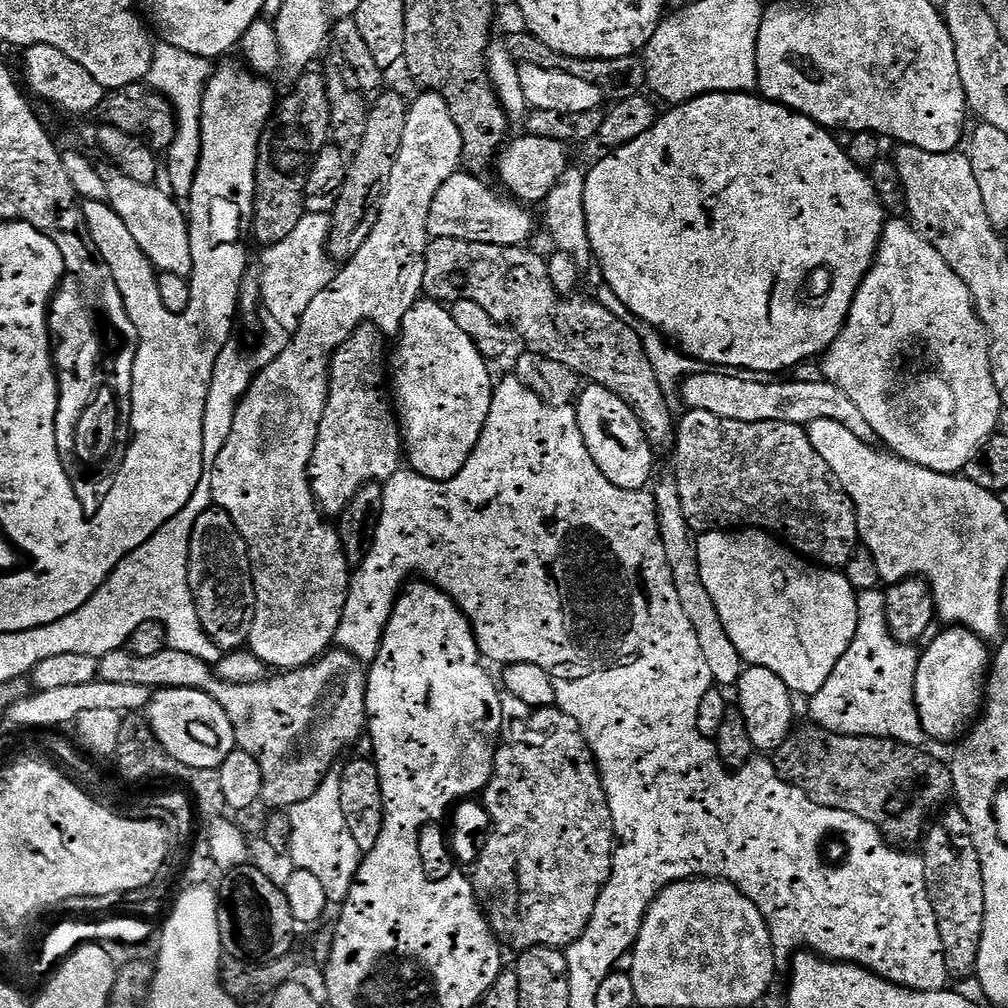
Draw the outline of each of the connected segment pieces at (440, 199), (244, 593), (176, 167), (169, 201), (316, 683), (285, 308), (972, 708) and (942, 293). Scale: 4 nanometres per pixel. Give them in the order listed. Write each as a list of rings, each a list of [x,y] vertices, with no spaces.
[[[457,172],[441,186],[438,194],[434,194],[428,219],[429,237],[458,238],[515,248],[527,245],[532,236],[532,216],[528,213],[531,211],[515,199],[499,200],[478,177],[467,176],[466,172]]]
[[[209,510],[198,522],[194,522],[192,541],[188,547],[188,585],[200,626],[212,637],[221,650],[240,650],[247,645],[252,619],[256,617],[256,583],[252,580],[252,561],[248,555],[248,543],[238,534],[234,522],[225,512]]]
[[[163,42],[157,43],[152,53],[152,69],[147,74],[147,83],[172,104],[176,116],[176,137],[166,151],[169,184],[167,187],[171,195],[180,202],[187,201],[194,190],[194,180],[198,174],[198,162],[202,150],[200,133],[202,98],[213,71],[213,61],[202,58],[198,54],[186,54],[186,50],[178,50]]]
[[[119,174],[113,177],[106,184],[106,204],[116,211],[117,218],[124,223],[123,231],[134,234],[136,246],[144,251],[153,268],[191,277],[192,243],[185,209],[163,187],[160,189],[160,186],[134,182],[134,178]]]
[[[121,650],[99,657],[99,679],[106,682],[126,682],[133,686],[146,686],[153,690],[162,688],[197,688],[209,692],[218,706],[226,710],[234,726],[234,734],[239,751],[248,752],[258,762],[262,770],[262,790],[260,800],[268,803],[269,809],[287,810],[298,802],[306,802],[310,794],[318,790],[324,775],[333,771],[340,752],[344,752],[359,736],[366,732],[366,690],[368,673],[365,665],[360,665],[359,655],[343,650],[329,650],[312,664],[304,668],[294,668],[269,675],[258,682],[249,684],[228,684],[219,679],[210,667],[209,661],[185,652],[165,650],[150,654],[150,658],[138,658],[134,653]]]
[[[309,212],[298,222],[298,227],[291,232],[282,242],[267,245],[264,252],[264,288],[262,284],[262,296],[264,292],[264,309],[267,315],[272,316],[286,329],[295,330],[300,324],[302,314],[306,314],[306,306],[330,286],[336,273],[336,266],[328,254],[328,234],[332,231],[332,222],[329,214],[314,214]]]
[[[948,626],[928,644],[925,652],[919,653],[916,662],[916,709],[918,718],[924,727],[924,735],[931,740],[959,741],[969,731],[970,725],[981,715],[982,705],[986,700],[986,681],[990,671],[989,645],[980,637],[975,636],[968,628]]]
[[[889,219],[884,225],[884,235],[880,237],[880,247],[876,249],[876,259],[872,261],[872,269],[864,276],[860,289],[852,299],[852,305],[848,311],[848,321],[844,329],[838,334],[838,338],[823,353],[824,360],[823,379],[829,384],[838,386],[858,406],[862,418],[870,422],[870,430],[876,435],[877,441],[885,449],[891,450],[901,460],[908,460],[923,468],[929,468],[935,472],[949,474],[963,473],[965,466],[974,458],[977,450],[990,439],[997,431],[996,423],[1000,420],[1002,405],[1000,394],[996,389],[992,377],[992,354],[989,348],[989,331],[984,327],[983,320],[976,312],[976,302],[973,300],[970,290],[962,278],[958,278],[956,271],[938,254],[938,250],[927,238],[921,236],[907,219]]]

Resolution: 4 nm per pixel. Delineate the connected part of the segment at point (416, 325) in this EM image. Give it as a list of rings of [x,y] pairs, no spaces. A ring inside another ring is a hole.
[[[421,298],[417,300],[414,306],[410,306],[410,310],[406,310],[406,318],[402,318],[402,326],[398,333],[398,341],[400,340],[400,349],[396,352],[396,368],[391,373],[390,380],[394,385],[394,407],[398,413],[400,421],[400,430],[402,439],[406,449],[406,460],[411,471],[418,473],[420,476],[425,476],[431,480],[449,480],[457,476],[466,466],[466,462],[470,458],[470,454],[476,449],[478,438],[484,429],[484,423],[489,414],[489,408],[492,405],[492,393],[494,391],[494,379],[488,373],[489,361],[480,353],[478,346],[470,338],[470,334],[465,334],[458,327],[458,322],[454,322],[451,311],[441,301],[431,298]]]

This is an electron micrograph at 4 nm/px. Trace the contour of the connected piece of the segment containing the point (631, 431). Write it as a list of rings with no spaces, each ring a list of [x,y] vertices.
[[[589,383],[587,387],[579,393],[575,401],[574,423],[582,434],[598,470],[602,470],[610,483],[622,490],[638,492],[647,489],[648,479],[652,476],[654,449],[648,443],[644,425],[640,423],[634,410],[630,410],[630,406],[626,406],[626,402],[618,398],[618,394],[594,383]]]

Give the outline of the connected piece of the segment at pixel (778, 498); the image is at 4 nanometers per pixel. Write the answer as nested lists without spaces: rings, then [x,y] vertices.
[[[688,410],[679,417],[676,430],[676,474],[674,481],[681,496],[682,510],[688,519],[689,525],[697,533],[719,532],[721,530],[759,530],[779,538],[787,544],[793,552],[804,557],[809,562],[815,562],[825,568],[833,570],[843,569],[850,562],[850,558],[858,550],[858,529],[856,526],[856,507],[844,492],[844,487],[828,471],[826,462],[814,450],[808,438],[807,431],[801,425],[787,424],[786,422],[734,422],[734,418],[718,418],[718,414],[710,414],[706,410]]]

